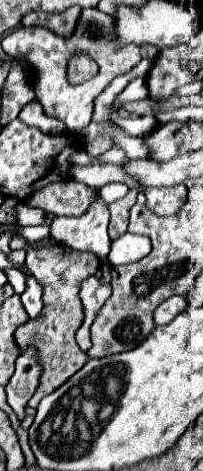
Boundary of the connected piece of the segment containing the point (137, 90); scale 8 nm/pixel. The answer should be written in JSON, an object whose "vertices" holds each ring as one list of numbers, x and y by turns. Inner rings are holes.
{"vertices":[[139,77,139,79,131,81,131,83,125,87,125,91,115,99,115,109,117,109,121,103,125,103,125,101,145,99,147,95,149,95,149,93,147,93,147,87,145,87,145,79,143,79,143,77]]}

